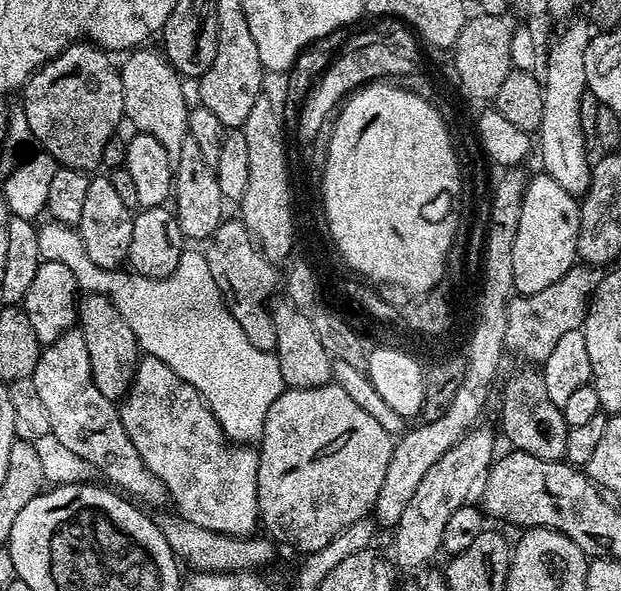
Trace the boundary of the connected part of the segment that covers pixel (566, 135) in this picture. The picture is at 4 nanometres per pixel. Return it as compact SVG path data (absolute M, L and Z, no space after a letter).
M584 16L573 17L565 26L568 27L557 36L556 43L548 50L548 71L542 74L544 91L542 124L538 131L538 154L540 150L543 173L558 180L558 184L562 184L566 192L582 196L587 192L592 179L592 162L588 158L589 139L582 128L582 96L588 89L584 53L594 30L589 19Z

